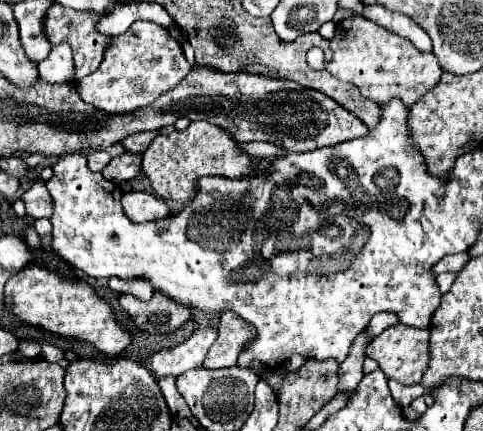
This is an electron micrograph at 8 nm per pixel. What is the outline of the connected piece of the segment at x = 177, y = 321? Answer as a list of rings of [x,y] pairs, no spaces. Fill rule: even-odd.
[[[154,293],[148,303],[138,301],[132,295],[120,295],[122,309],[130,315],[134,325],[140,331],[148,333],[170,333],[182,327],[190,319],[190,309],[174,303],[172,299],[164,297],[162,293]]]

